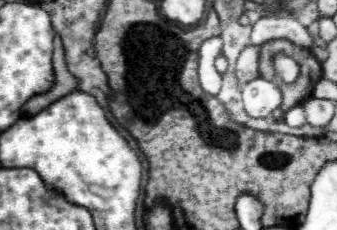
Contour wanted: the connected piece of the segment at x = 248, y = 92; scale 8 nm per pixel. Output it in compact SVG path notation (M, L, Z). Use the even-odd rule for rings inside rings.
M256 78L242 88L242 102L244 102L244 112L248 116L266 118L280 106L282 94L276 84L264 78Z

